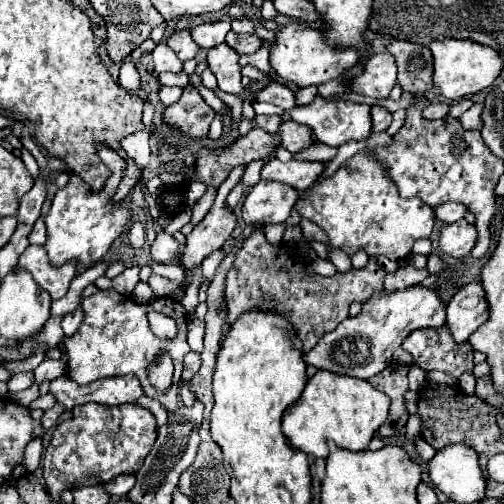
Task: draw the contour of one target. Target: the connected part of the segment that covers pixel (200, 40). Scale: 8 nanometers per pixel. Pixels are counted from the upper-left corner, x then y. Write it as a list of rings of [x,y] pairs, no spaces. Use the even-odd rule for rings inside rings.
[[[209,22],[209,24],[199,24],[191,30],[191,36],[193,40],[197,42],[197,46],[209,50],[221,42],[225,42],[225,36],[227,32],[231,30],[231,22]]]

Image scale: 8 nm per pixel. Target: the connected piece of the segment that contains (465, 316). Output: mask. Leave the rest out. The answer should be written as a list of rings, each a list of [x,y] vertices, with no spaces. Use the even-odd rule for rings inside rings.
[[[471,282],[447,306],[447,324],[455,340],[465,342],[481,324],[489,320],[489,304],[481,282]]]

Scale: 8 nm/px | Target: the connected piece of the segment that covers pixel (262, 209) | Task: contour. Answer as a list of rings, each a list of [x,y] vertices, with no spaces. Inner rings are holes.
[[[261,180],[249,192],[243,202],[243,220],[249,226],[255,224],[281,224],[291,216],[299,192],[293,186],[281,182]]]

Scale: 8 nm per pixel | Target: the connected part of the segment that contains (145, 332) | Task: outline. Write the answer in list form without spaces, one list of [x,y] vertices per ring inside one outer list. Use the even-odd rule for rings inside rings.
[[[95,292],[93,296],[85,298],[81,308],[85,310],[85,324],[81,328],[63,340],[63,346],[69,354],[69,372],[67,376],[75,380],[77,384],[85,386],[93,380],[107,378],[107,376],[125,376],[125,374],[135,374],[149,398],[159,400],[169,412],[177,408],[177,394],[179,394],[179,384],[181,384],[181,370],[183,370],[183,356],[189,352],[189,344],[185,338],[185,312],[179,300],[173,298],[157,298],[151,304],[137,304],[129,296],[121,296],[117,292]],[[157,310],[171,314],[171,318],[177,322],[177,336],[169,340],[157,338],[147,324],[147,312]],[[161,352],[169,352],[175,364],[175,374],[173,374],[173,388],[167,392],[157,392],[155,386],[147,380],[149,376],[149,364],[153,364]]]

